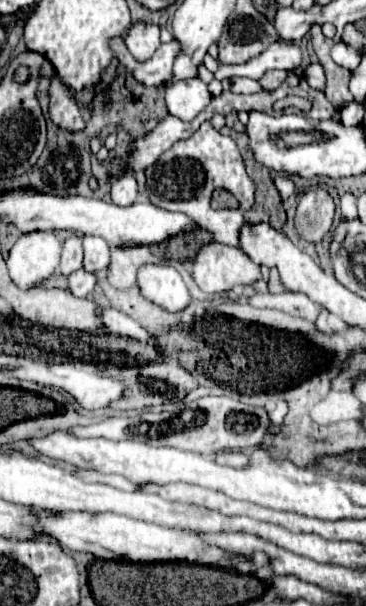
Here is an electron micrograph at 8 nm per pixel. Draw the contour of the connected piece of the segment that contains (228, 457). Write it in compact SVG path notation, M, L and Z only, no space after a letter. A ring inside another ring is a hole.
M219 452L219 454L215 456L215 462L219 462L219 464L229 464L229 466L233 466L233 468L245 466L247 460L249 460L249 458L247 458L243 452Z

